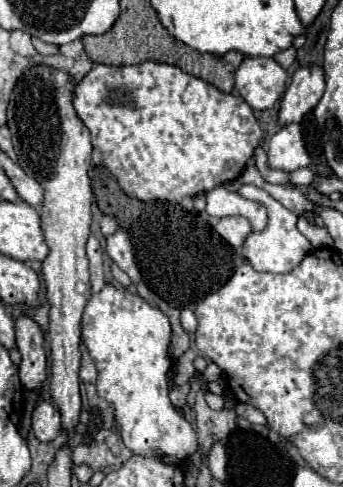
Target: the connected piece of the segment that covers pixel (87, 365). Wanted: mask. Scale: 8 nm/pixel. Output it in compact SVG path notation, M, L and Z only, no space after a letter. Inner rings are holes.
M81 345L81 353L83 353L83 357L81 357L81 373L79 373L81 375L81 381L83 383L95 383L97 369L95 369L95 363L89 357L89 351L87 351L85 345Z

